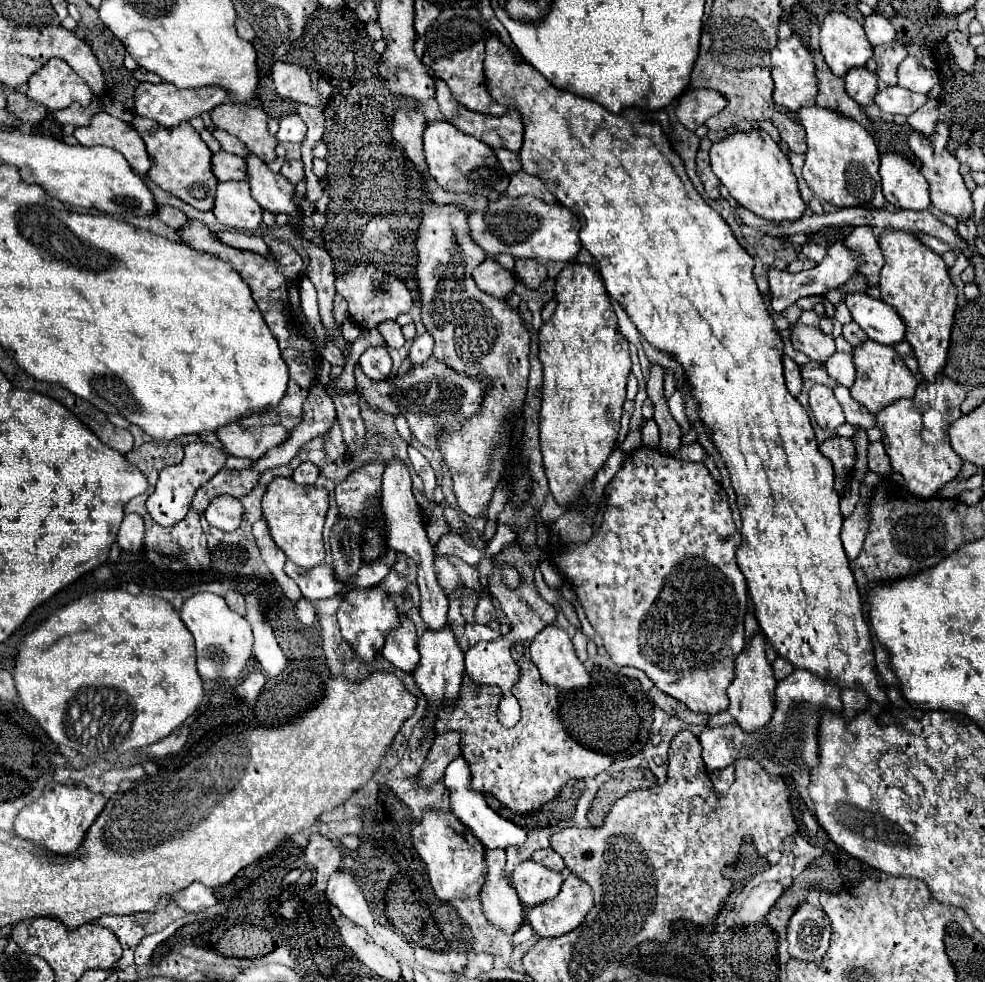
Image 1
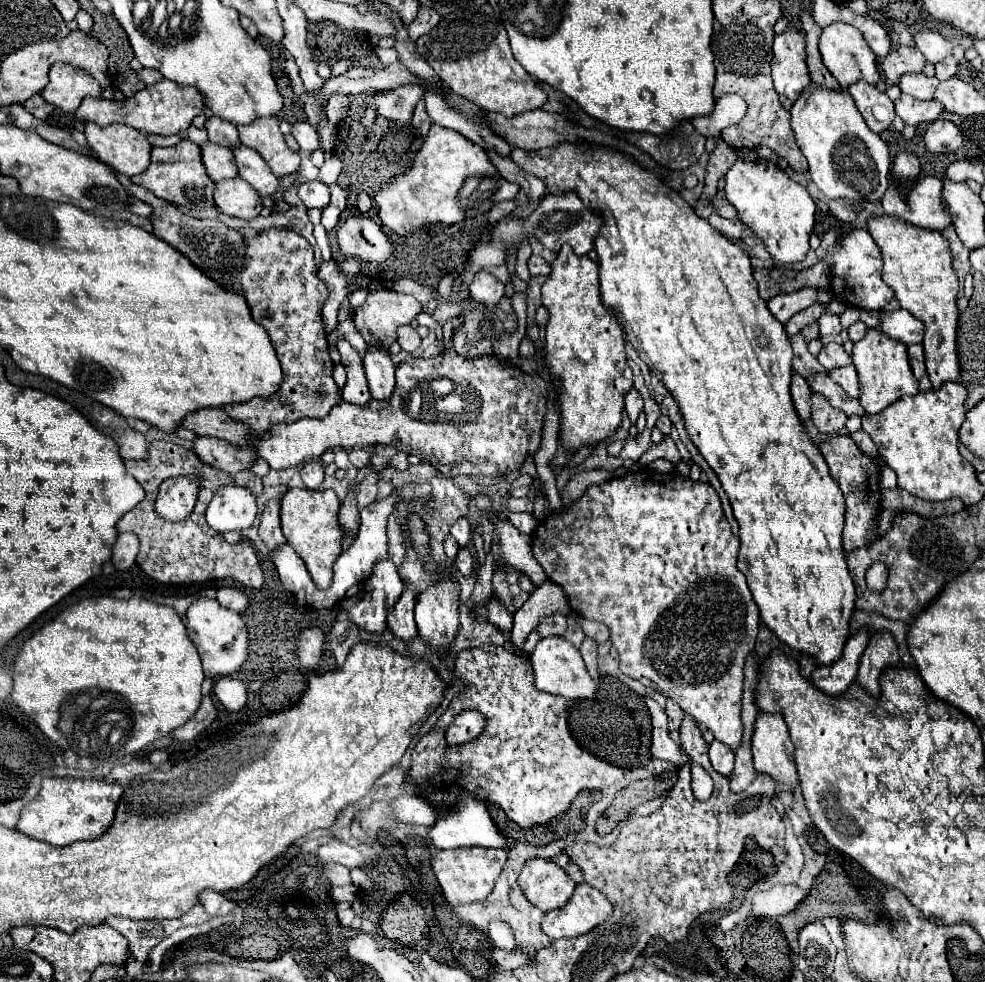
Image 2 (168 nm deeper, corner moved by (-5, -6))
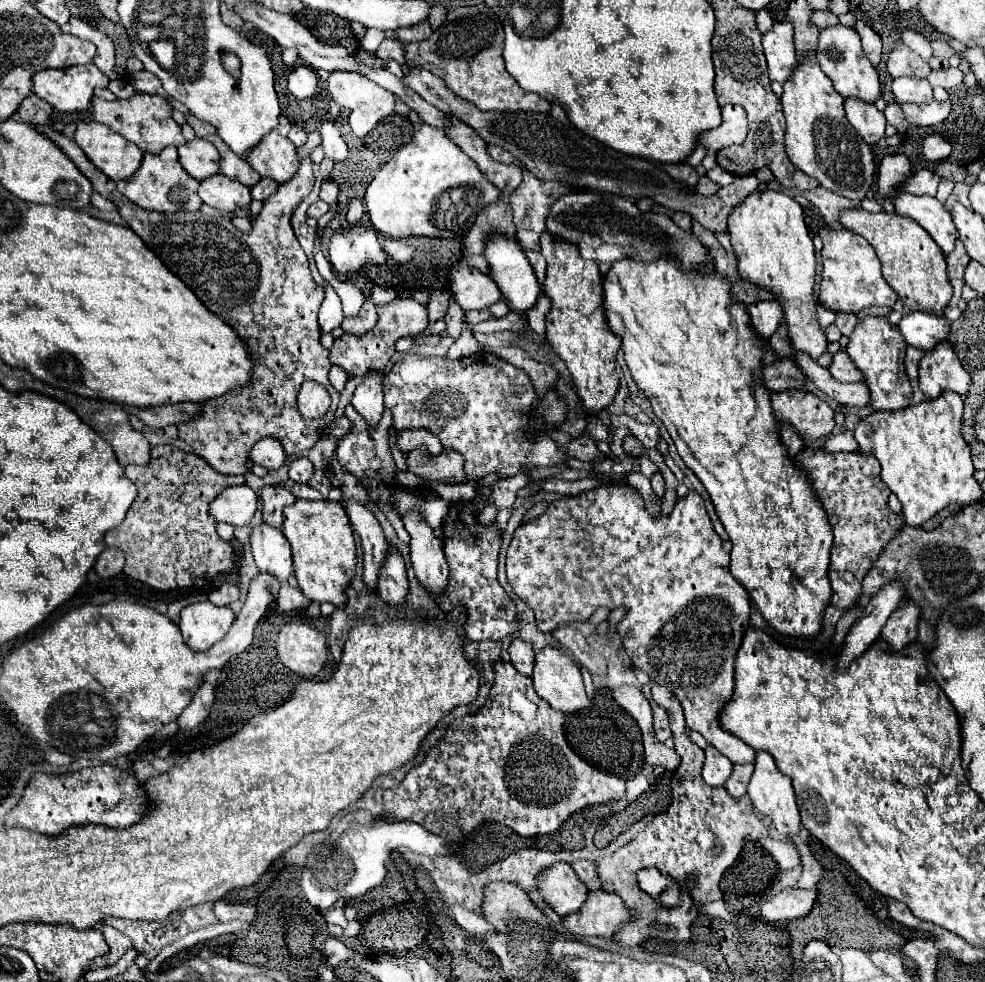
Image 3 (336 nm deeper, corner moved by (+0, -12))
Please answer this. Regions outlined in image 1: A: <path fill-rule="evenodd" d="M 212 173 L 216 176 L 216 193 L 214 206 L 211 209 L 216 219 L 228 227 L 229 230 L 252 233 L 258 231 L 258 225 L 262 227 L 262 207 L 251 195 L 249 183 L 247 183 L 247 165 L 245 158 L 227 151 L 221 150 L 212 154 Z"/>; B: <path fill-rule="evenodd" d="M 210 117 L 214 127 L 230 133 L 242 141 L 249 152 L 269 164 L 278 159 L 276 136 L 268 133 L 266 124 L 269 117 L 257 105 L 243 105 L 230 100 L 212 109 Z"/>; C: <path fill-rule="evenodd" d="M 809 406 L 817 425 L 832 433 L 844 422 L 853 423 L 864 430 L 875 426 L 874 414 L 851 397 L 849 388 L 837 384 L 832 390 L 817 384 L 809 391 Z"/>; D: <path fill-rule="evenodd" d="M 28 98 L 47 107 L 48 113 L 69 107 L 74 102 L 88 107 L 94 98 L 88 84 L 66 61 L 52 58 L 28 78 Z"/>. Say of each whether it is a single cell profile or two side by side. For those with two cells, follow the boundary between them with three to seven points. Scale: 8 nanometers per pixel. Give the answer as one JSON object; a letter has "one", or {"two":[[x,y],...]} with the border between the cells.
{"A":{"two":[[246,181],[228,180],[218,182]]},"B":"one","C":{"two":[[833,390],[832,395],[840,405],[846,421]]},"D":"one"}

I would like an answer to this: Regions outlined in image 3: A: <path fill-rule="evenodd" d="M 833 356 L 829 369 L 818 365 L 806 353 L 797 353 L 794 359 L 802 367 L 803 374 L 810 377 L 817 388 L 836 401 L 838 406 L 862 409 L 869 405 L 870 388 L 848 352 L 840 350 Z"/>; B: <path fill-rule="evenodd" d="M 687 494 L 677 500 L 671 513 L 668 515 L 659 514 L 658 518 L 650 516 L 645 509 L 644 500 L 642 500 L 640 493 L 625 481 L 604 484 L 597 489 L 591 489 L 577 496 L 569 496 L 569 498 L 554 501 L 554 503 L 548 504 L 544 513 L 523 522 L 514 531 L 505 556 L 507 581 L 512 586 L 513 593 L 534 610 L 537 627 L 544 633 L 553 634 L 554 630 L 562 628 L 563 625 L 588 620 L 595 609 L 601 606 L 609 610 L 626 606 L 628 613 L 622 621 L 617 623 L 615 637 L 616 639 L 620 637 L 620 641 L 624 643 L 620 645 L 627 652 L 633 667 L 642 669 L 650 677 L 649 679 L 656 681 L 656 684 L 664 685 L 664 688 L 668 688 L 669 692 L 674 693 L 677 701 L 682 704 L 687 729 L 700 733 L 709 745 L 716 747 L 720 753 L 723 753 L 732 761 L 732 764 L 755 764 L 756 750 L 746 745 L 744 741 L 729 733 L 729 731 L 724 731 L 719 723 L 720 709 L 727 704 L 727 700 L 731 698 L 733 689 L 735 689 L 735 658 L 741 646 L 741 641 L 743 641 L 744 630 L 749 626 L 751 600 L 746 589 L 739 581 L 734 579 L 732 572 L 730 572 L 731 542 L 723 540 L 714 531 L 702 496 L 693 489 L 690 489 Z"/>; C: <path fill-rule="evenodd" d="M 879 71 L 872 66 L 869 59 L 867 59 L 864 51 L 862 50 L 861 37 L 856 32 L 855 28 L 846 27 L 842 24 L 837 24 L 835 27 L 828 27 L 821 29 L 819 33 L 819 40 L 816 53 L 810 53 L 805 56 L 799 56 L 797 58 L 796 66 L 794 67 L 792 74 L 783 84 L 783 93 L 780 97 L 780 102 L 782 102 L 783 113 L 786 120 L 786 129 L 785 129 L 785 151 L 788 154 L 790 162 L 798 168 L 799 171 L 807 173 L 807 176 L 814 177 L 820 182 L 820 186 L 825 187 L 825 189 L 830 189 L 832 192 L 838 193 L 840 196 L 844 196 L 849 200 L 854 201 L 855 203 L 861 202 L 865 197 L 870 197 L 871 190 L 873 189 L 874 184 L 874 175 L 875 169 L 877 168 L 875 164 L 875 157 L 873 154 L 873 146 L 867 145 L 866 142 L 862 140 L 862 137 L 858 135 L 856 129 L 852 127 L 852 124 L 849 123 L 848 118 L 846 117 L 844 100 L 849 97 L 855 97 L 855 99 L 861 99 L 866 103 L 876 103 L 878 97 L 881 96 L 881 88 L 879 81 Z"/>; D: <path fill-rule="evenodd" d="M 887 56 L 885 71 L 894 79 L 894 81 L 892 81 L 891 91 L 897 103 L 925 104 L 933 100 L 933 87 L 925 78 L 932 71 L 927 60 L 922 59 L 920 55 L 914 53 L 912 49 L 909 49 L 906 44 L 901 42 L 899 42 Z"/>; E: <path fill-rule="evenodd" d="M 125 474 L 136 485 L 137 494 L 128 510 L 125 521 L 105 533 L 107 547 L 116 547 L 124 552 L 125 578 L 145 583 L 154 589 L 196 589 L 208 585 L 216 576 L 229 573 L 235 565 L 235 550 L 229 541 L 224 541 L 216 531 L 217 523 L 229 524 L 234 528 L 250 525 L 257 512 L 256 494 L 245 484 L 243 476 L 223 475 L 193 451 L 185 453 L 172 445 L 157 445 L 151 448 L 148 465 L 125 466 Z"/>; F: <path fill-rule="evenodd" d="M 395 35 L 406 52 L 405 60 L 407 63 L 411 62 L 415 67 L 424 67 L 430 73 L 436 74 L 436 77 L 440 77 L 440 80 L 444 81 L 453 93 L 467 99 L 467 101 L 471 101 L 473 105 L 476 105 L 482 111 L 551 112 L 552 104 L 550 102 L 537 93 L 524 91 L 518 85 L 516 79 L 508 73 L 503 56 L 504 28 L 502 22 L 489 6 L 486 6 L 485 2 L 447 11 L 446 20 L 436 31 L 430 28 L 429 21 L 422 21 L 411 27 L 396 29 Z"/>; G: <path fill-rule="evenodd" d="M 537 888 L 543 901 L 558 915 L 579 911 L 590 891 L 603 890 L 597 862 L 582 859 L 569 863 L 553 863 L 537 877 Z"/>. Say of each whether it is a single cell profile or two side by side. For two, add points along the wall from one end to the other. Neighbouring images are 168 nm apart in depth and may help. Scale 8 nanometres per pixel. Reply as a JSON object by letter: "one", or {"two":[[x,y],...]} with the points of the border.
{"A":{"two":[[829,369],[828,371],[838,380],[864,382]]},"B":"one","C":{"two":[[816,53],[817,63],[821,70],[832,83],[833,88],[844,99]]},"D":{"two":[[924,78],[902,75],[894,79]]},"E":{"two":[[244,484],[226,487],[212,501],[208,513],[217,522]]},"F":{"two":[[433,31],[428,38],[408,42],[403,46]]},"G":{"two":[[571,864],[571,868],[589,891]]}}

